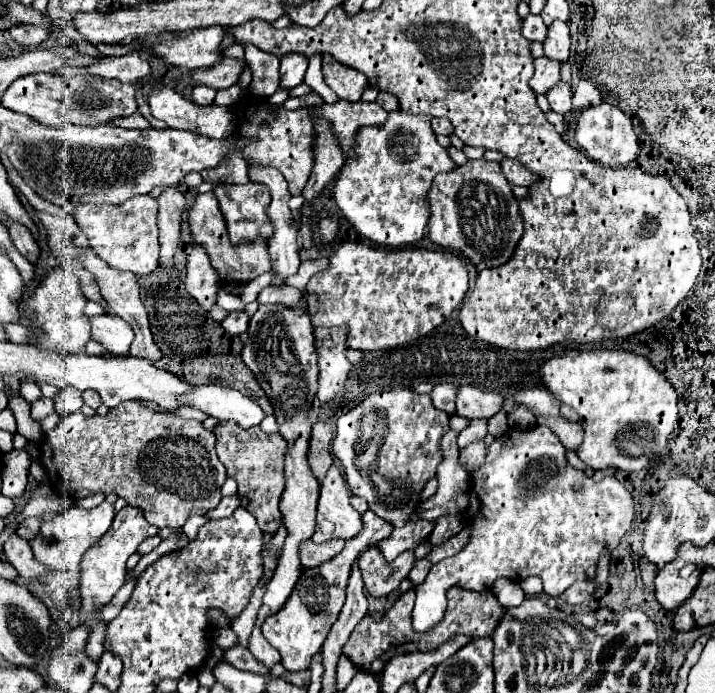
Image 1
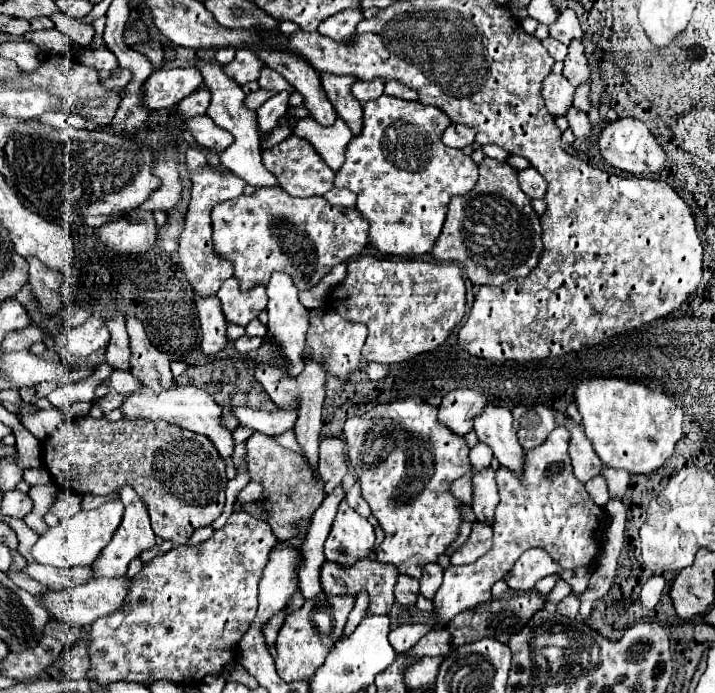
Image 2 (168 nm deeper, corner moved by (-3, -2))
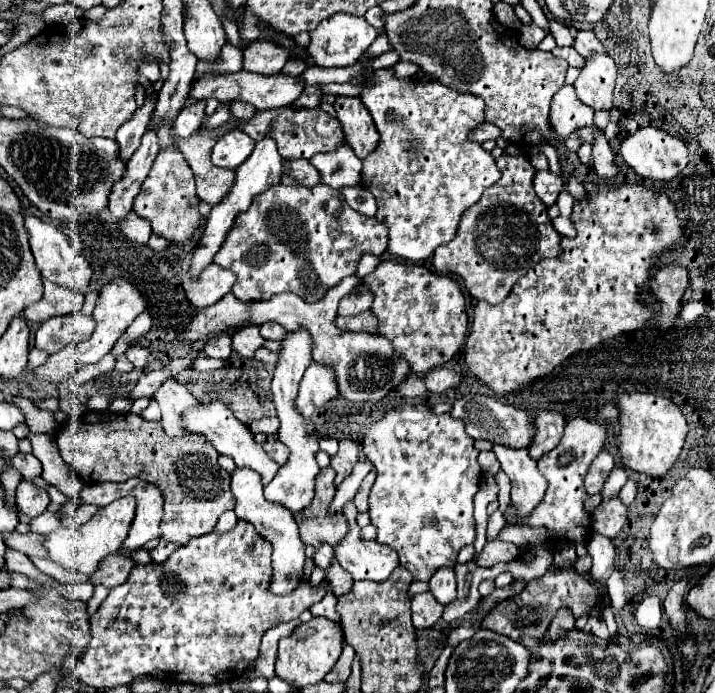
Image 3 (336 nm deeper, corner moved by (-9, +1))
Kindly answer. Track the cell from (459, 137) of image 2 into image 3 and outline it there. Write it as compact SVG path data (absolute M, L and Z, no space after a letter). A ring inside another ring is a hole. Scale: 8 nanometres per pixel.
M483 122L479 124L475 130L469 132L469 138L473 142L485 142L485 140L497 140L501 134L499 134L499 128L493 126L491 122Z

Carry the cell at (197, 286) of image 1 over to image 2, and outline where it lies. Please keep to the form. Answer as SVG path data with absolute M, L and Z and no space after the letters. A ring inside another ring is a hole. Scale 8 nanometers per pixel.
M195 297L197 301L197 313L199 313L199 323L201 323L201 351L211 357L217 355L221 349L225 349L227 345L227 337L225 337L225 317L221 313L221 303L217 303L217 297Z

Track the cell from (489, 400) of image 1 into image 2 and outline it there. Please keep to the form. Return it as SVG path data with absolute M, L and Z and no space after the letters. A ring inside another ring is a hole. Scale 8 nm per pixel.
M487 405L485 413L475 419L475 433L481 443L493 449L493 457L501 467L521 477L525 449L521 447L517 431L513 429L513 417L509 409Z

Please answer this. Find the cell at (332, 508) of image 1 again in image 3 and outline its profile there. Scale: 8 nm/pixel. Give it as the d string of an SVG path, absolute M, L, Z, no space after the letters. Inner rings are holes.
M349 502L343 510L347 518L347 534L343 540L337 542L333 548L335 560L347 570L353 580L375 580L383 582L389 578L391 570L399 564L395 558L395 552L379 544L377 540L363 540L361 538L361 526L357 524L357 508L353 502Z

